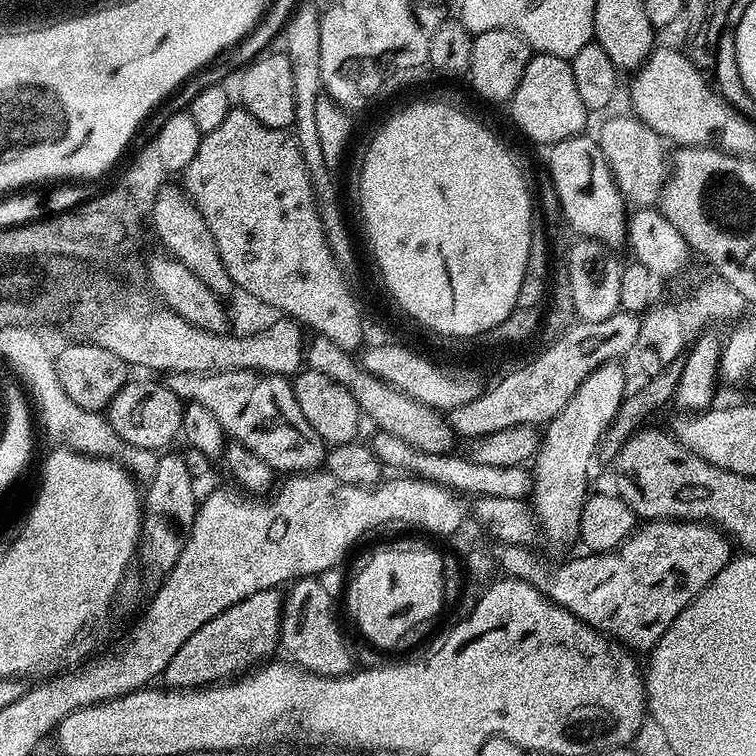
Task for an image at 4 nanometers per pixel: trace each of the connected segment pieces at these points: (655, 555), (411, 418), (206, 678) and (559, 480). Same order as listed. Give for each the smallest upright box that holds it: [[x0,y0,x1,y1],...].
[[494,520,734,650],[306,335,458,456],[162,588,285,690],[530,362,626,545]]

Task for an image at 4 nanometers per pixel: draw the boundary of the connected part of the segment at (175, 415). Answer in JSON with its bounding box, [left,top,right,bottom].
[106,379,185,453]

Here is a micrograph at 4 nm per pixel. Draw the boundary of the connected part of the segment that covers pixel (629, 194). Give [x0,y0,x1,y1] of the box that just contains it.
[598,115,670,206]

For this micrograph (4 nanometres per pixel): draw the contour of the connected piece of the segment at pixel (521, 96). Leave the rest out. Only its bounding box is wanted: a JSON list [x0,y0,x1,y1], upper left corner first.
[512,52,590,146]

